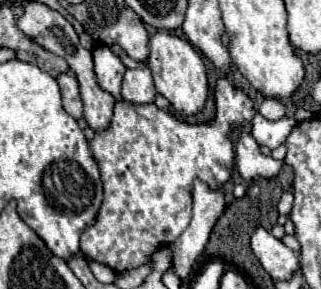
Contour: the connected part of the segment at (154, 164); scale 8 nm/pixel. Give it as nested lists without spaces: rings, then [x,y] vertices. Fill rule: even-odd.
[[[218,78],[214,96],[216,96],[214,118],[204,124],[182,122],[170,112],[160,110],[156,104],[134,104],[126,100],[118,100],[114,104],[114,116],[110,128],[98,132],[90,142],[92,154],[102,172],[104,202],[98,212],[96,224],[84,230],[80,238],[80,248],[88,258],[110,266],[114,272],[124,272],[142,266],[152,252],[172,244],[186,228],[192,212],[194,178],[208,178],[208,184],[214,190],[218,188],[218,182],[220,188],[230,180],[234,170],[234,144],[230,140],[230,134],[250,124],[256,114],[256,108],[254,98],[250,98],[242,88],[236,88],[230,78]]]

